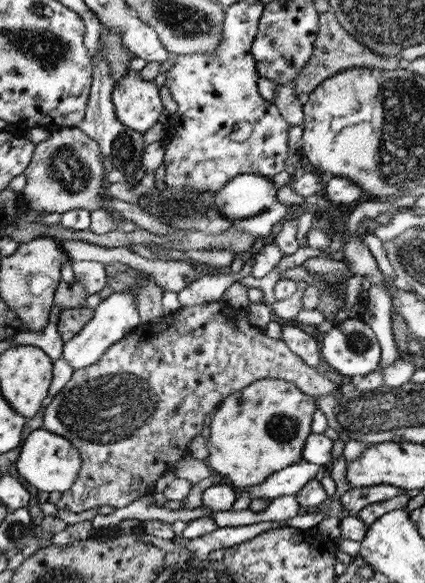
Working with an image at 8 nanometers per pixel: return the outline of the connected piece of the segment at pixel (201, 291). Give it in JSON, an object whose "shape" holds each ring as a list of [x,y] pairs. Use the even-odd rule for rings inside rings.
{"shape":[[[253,254],[238,273],[215,271],[215,275],[205,274],[201,278],[197,278],[193,284],[189,284],[179,291],[178,300],[182,307],[203,305],[203,303],[222,300],[223,293],[227,291],[230,285],[251,274],[255,257],[256,254]]]}

